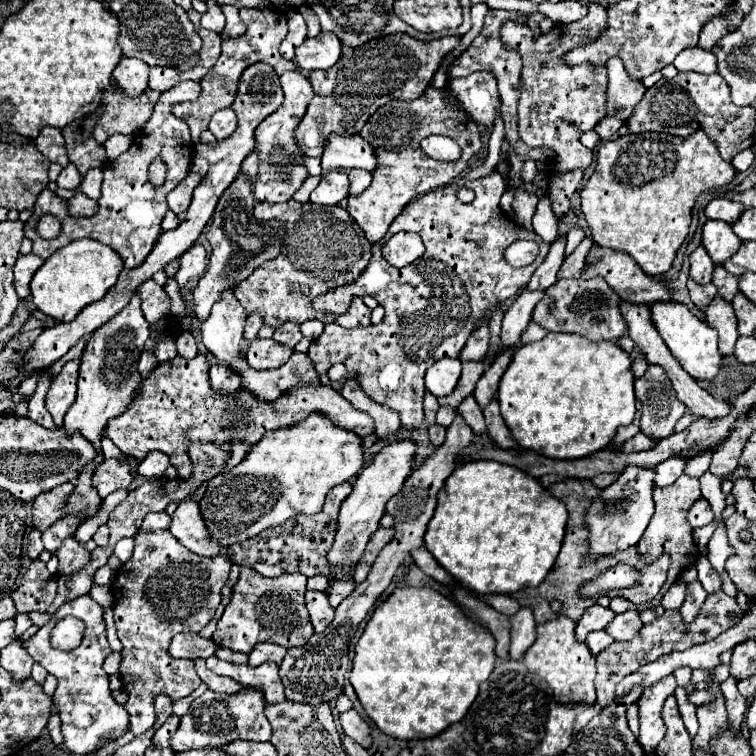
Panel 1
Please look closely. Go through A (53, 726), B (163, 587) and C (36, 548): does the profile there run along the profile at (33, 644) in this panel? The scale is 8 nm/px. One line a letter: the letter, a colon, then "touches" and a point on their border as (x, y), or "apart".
A: touches (61, 727)
B: touches (128, 717)
C: apart

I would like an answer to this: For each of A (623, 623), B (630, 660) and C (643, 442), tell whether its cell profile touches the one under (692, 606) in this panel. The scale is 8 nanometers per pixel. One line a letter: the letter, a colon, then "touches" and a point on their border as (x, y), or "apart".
A: apart
B: touches (696, 616)
C: apart

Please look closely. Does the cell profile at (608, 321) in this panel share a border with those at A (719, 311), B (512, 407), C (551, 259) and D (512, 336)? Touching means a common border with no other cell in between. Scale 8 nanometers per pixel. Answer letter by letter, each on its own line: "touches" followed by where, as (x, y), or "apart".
A: apart
B: touches (583, 336)
C: touches (552, 284)
D: touches (536, 304)

